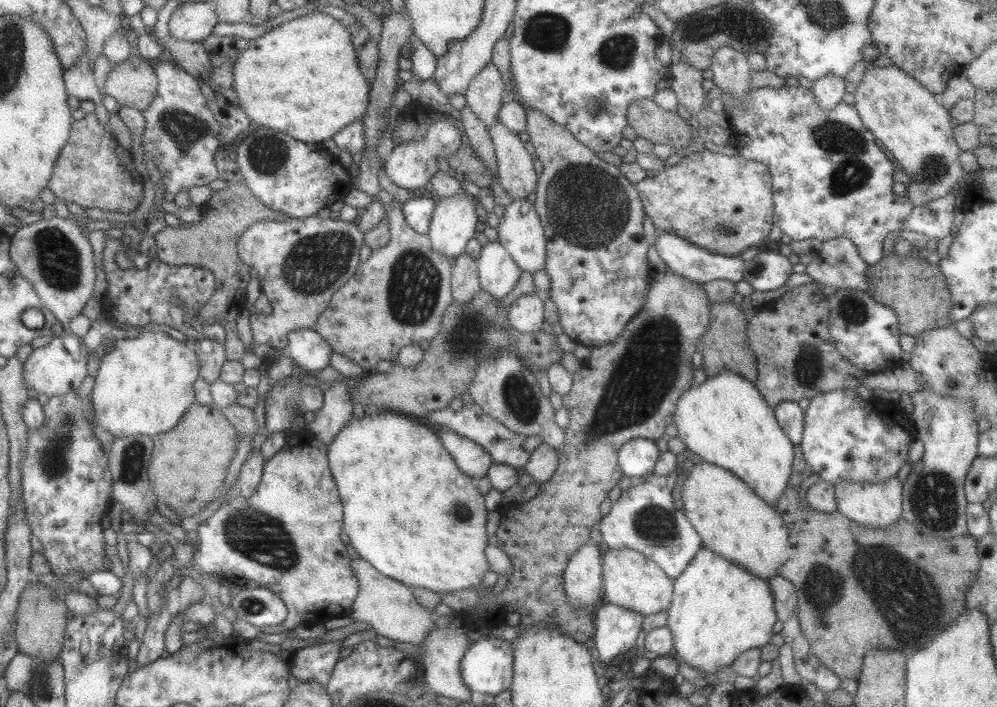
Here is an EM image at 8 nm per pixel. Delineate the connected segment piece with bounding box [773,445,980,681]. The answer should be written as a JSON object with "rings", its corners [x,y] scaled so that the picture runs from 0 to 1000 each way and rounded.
{"rings":[[[801,629],[796,631],[796,649],[794,666],[782,704],[779,706],[776,720],[781,726],[787,744],[790,750],[790,767],[793,769],[790,792],[779,805],[779,813],[787,816],[787,820],[791,820],[795,826],[798,837],[798,867],[800,868],[800,881],[804,891],[805,900],[810,905],[812,911],[813,922],[827,941],[836,953],[839,953],[843,962],[847,959],[856,959],[861,962],[863,948],[865,943],[865,934],[867,925],[875,917],[882,918],[894,918],[901,919],[909,928],[916,925],[922,908],[926,914],[926,908],[932,908],[937,902],[939,897],[942,897],[949,885],[952,885],[959,874],[965,867],[968,857],[968,839],[971,837],[971,832],[975,832],[980,826],[980,808],[982,803],[983,789],[979,779],[979,762],[974,757],[968,755],[960,758],[958,761],[944,762],[922,752],[919,744],[916,744],[913,738],[910,738],[906,731],[900,734],[894,744],[888,747],[874,747],[867,741],[860,741],[856,736],[848,733],[842,723],[828,724],[821,727],[820,723],[815,721],[809,716],[807,719],[801,717],[801,706],[799,696],[801,693],[801,685],[806,676],[812,672],[812,662],[804,648],[803,632]]]}

